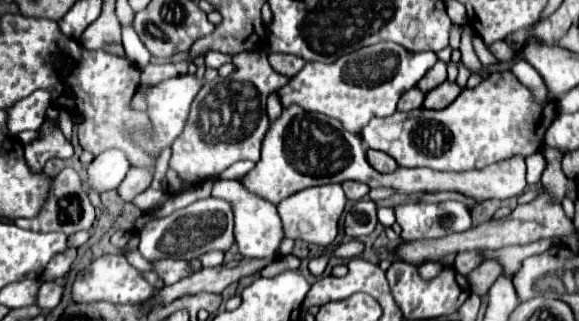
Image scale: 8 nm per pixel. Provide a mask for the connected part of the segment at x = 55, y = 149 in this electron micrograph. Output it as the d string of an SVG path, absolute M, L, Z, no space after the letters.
M45 119L45 123L39 129L39 137L25 145L25 159L33 171L41 171L45 161L51 157L69 159L73 155L71 143L65 139L59 127L55 127L53 121Z

